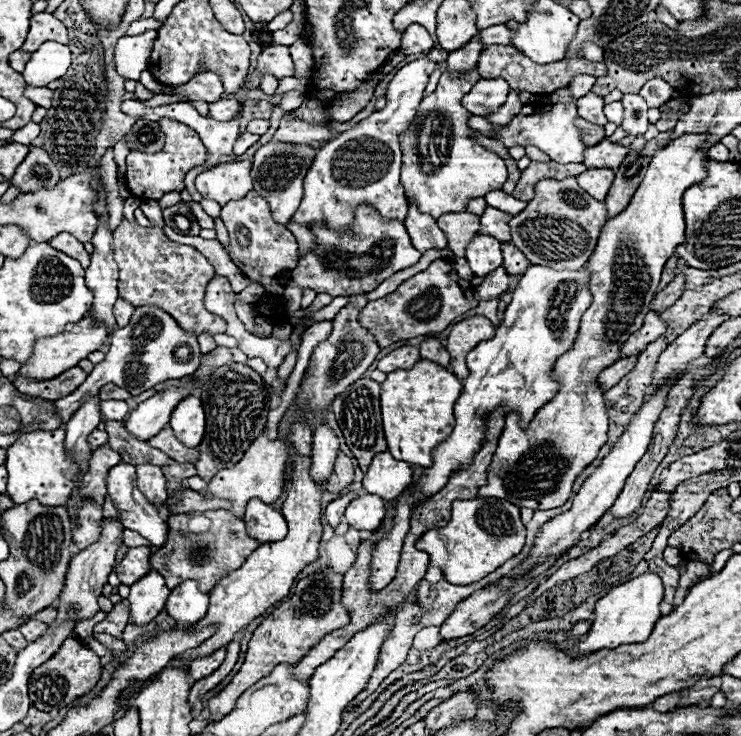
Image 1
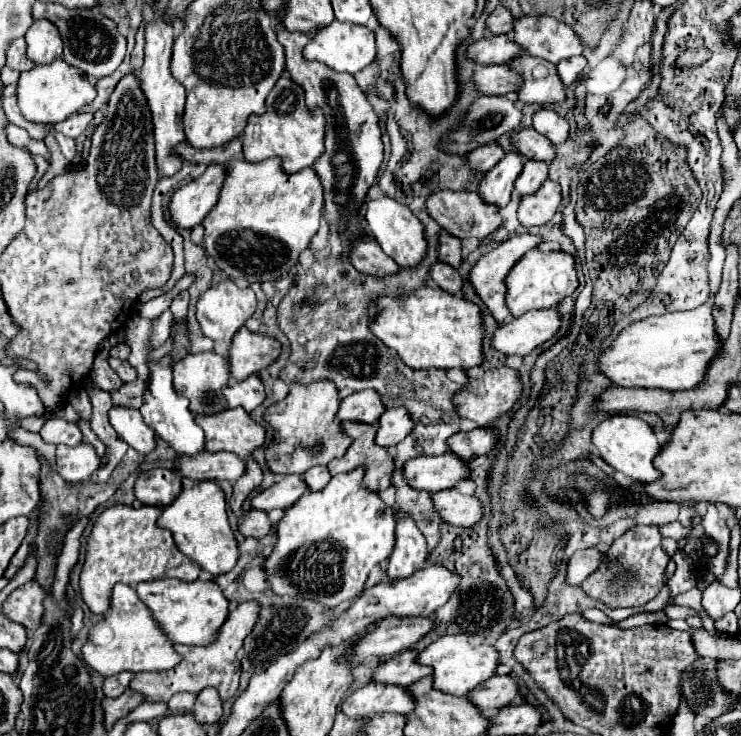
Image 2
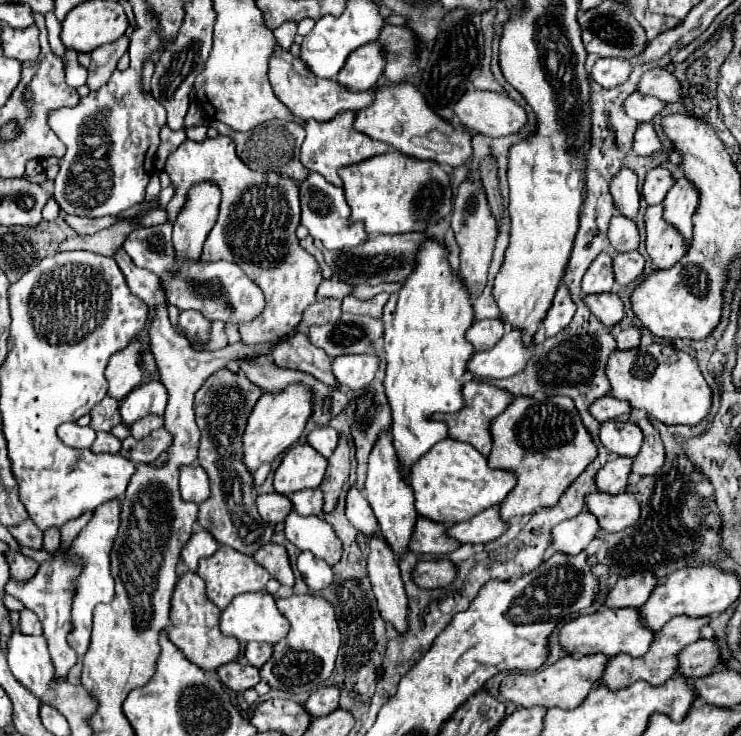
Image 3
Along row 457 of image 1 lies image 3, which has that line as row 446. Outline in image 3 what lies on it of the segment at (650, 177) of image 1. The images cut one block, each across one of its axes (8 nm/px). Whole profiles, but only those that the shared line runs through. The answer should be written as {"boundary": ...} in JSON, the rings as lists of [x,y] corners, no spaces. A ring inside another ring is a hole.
{"boundary":[[[516,396],[512,406],[492,420],[490,432],[494,440],[492,454],[488,456],[490,468],[510,470],[518,476],[518,484],[500,506],[504,520],[554,506],[566,488],[598,456],[598,448],[582,424],[574,400],[568,396],[550,396],[542,402],[528,396]]]}

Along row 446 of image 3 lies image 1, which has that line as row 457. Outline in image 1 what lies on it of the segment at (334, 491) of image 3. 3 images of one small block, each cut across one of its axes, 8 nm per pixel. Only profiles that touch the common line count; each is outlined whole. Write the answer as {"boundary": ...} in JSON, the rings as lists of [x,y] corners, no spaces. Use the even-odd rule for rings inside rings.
{"boundary":[[[338,450],[334,472],[326,482],[326,490],[328,492],[342,492],[344,488],[348,488],[348,484],[352,484],[352,480],[354,480],[352,460],[342,450]]]}

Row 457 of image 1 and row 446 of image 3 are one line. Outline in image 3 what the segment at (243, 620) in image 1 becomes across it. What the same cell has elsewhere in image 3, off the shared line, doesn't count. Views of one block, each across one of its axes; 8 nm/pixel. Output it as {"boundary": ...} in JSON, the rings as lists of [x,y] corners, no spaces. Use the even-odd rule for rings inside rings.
{"boundary":[[[308,444],[292,446],[274,474],[274,490],[290,496],[292,492],[318,488],[326,472],[326,458]]]}

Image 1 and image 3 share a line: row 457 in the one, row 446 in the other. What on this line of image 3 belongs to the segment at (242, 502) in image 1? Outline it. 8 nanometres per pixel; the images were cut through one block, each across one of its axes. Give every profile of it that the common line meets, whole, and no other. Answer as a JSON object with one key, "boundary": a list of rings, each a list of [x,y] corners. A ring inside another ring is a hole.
{"boundary":[[[302,382],[288,384],[280,392],[264,392],[248,418],[248,426],[242,438],[246,466],[250,466],[250,470],[254,472],[260,464],[272,462],[280,452],[290,448],[304,432],[304,426],[312,416],[312,408],[314,408],[314,390]]]}

